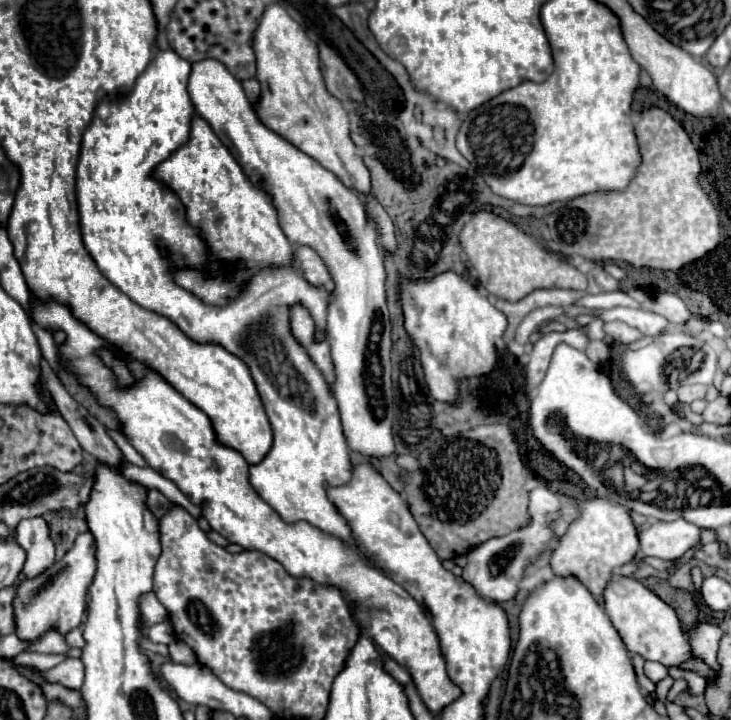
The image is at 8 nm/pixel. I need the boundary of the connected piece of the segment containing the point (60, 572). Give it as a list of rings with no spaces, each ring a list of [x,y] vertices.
[[[84,532],[76,538],[74,546],[62,556],[62,560],[56,560],[54,566],[50,566],[50,570],[44,570],[42,574],[38,574],[38,578],[24,578],[16,584],[12,606],[16,622],[14,634],[20,640],[38,640],[50,630],[58,630],[62,636],[66,636],[70,630],[82,624],[82,616],[86,610],[86,592],[96,570],[94,554],[96,546],[92,534]]]

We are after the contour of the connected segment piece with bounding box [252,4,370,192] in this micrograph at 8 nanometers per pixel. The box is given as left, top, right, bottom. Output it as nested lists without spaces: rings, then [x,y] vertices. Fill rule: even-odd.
[[[270,4],[258,22],[252,46],[258,60],[256,76],[262,84],[260,100],[256,104],[258,118],[302,152],[322,162],[322,166],[332,170],[348,188],[368,192],[370,174],[362,164],[362,158],[356,156],[356,146],[348,136],[348,112],[328,94],[318,68],[318,46],[308,38],[306,28],[292,20],[282,4]]]

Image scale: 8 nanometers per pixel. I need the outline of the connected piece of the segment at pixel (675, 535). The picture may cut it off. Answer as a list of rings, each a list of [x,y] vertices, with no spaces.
[[[678,518],[674,522],[652,522],[648,530],[640,532],[640,552],[644,556],[656,556],[674,560],[684,556],[690,548],[702,548],[700,528]]]

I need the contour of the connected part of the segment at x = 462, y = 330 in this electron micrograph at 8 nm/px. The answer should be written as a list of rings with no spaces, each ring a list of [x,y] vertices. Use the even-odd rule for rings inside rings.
[[[444,272],[432,280],[404,280],[402,284],[402,308],[404,308],[404,326],[410,338],[416,342],[416,346],[422,352],[422,368],[424,368],[424,378],[430,388],[430,394],[436,400],[442,402],[456,402],[458,400],[458,386],[456,380],[460,376],[474,378],[474,376],[484,376],[494,370],[498,362],[498,348],[496,348],[496,338],[500,338],[506,330],[506,316],[496,310],[488,298],[486,292],[470,282],[466,282],[462,276],[454,272]]]

